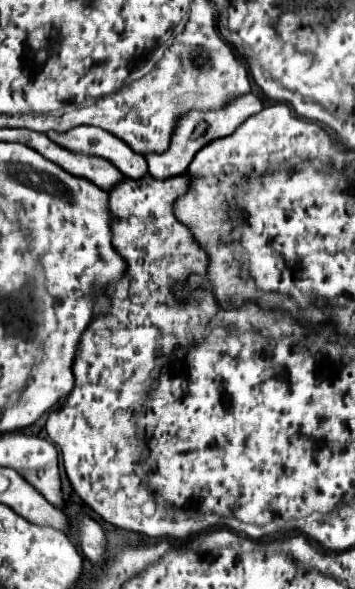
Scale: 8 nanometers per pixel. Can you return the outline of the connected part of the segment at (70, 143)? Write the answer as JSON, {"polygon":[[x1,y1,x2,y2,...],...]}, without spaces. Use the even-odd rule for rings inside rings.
{"polygon":[[82,125,66,133,46,133,46,135,64,149,98,155,112,161,128,179,138,179,148,173,144,155,134,153,128,145,124,145,124,141,120,141,112,133,106,133,104,129]]}

